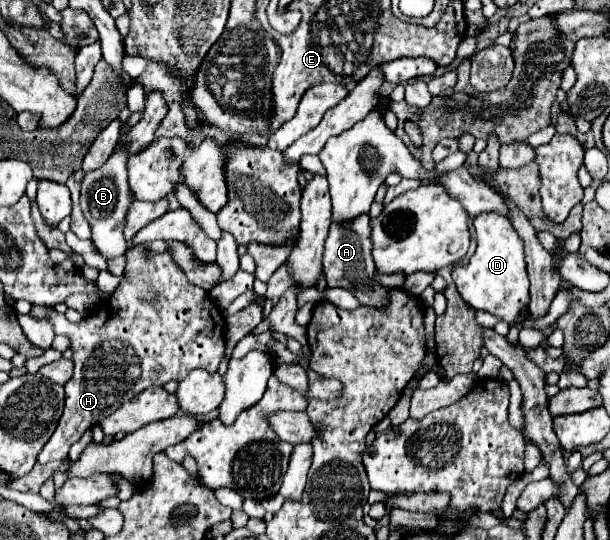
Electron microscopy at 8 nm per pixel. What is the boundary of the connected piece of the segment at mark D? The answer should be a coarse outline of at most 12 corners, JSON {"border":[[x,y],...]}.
{"border":[[499,212],[451,276],[475,310],[513,322],[529,302],[523,244]]}

